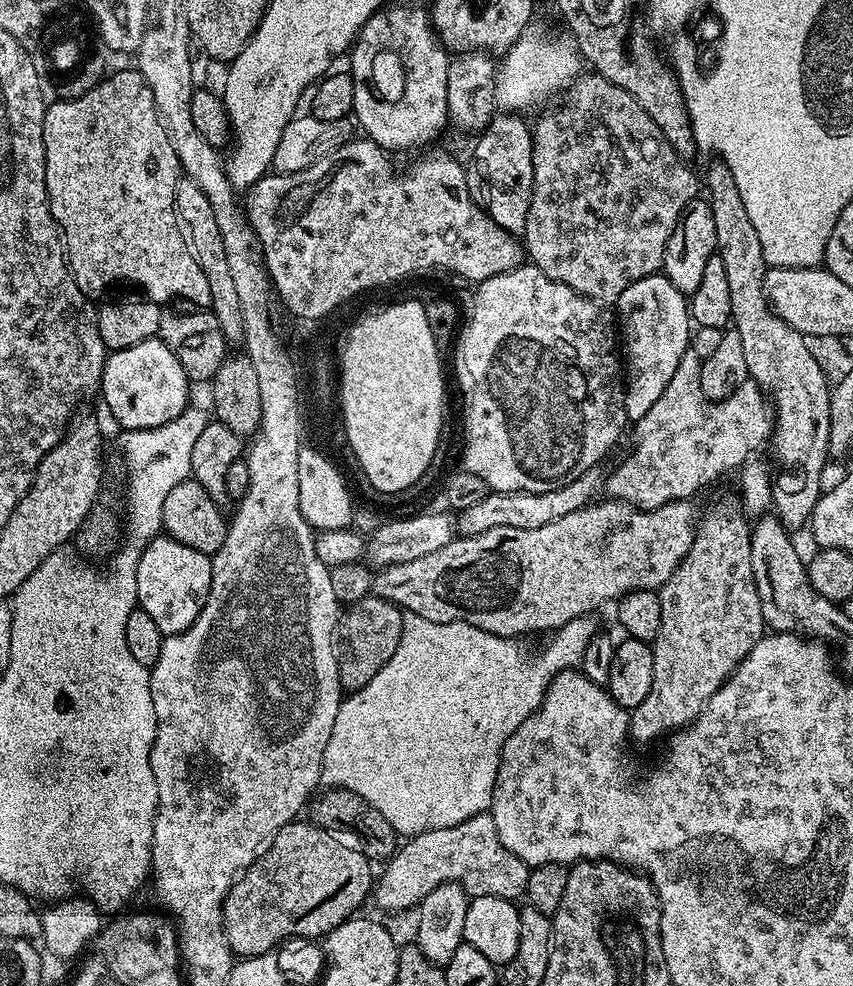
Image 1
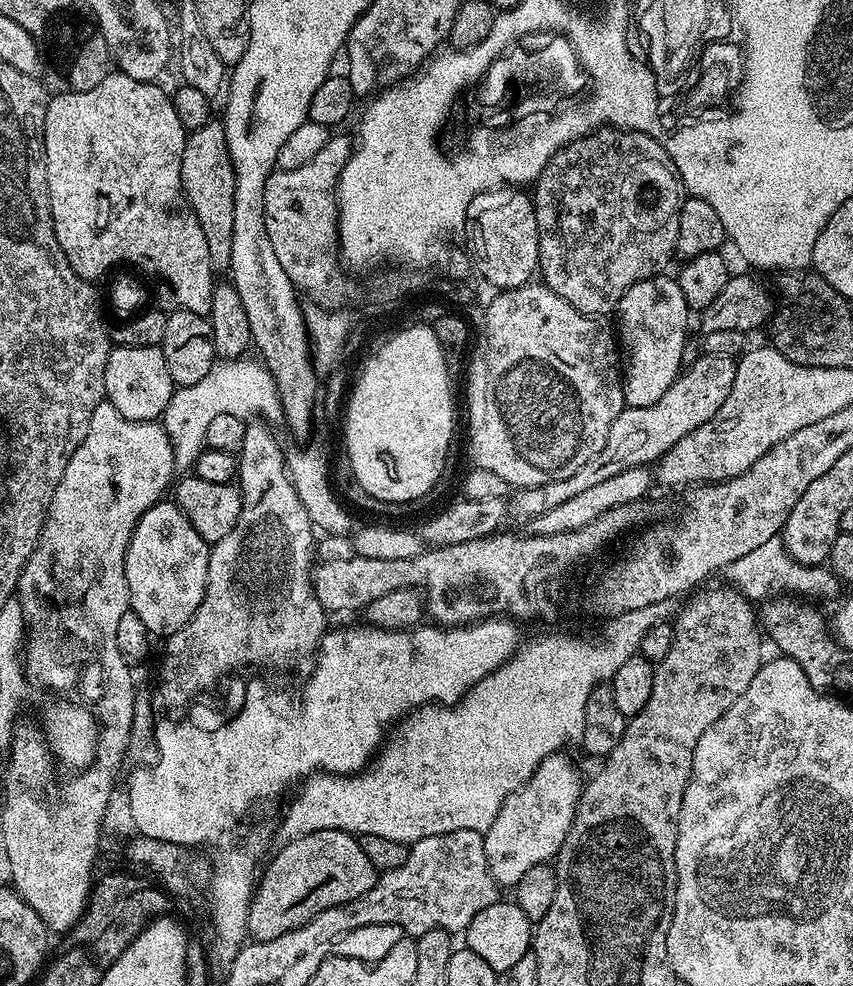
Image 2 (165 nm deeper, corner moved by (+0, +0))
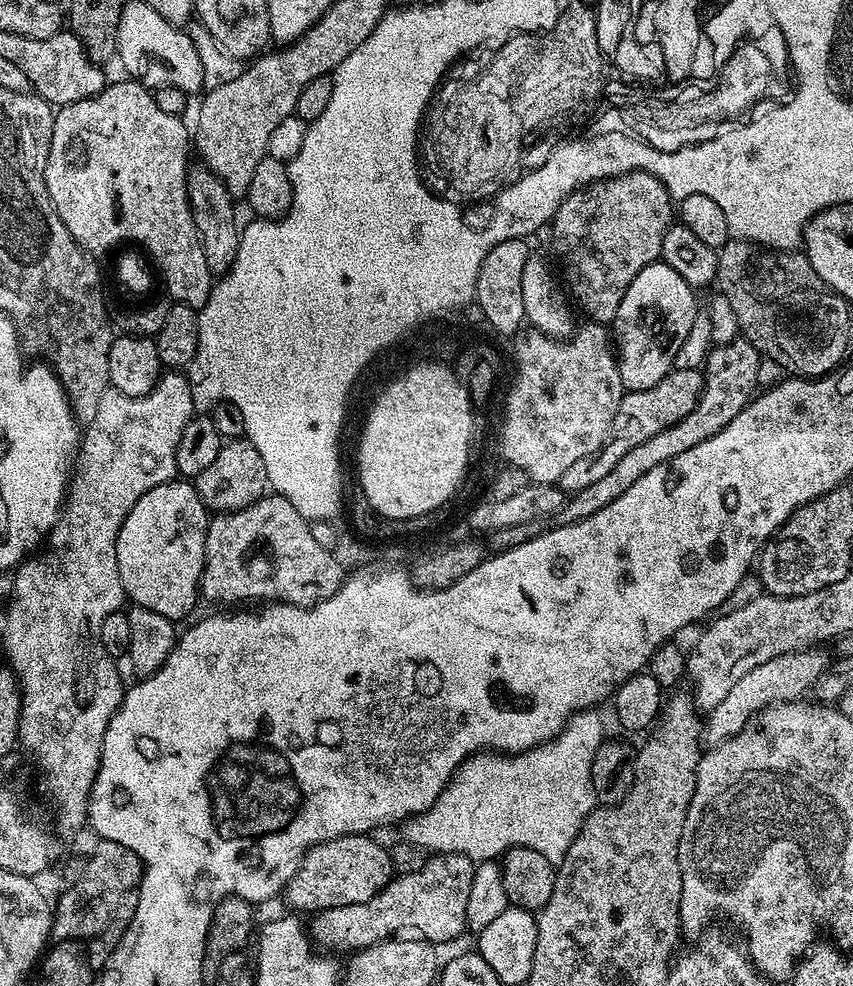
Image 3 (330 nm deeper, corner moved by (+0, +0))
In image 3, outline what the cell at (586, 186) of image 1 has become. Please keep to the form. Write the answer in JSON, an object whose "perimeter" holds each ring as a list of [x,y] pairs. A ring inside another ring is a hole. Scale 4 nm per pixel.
{"perimeter":[[[627,172],[608,180],[595,180],[571,192],[552,215],[552,248],[560,255],[567,287],[573,288],[571,299],[580,303],[589,321],[611,325],[618,314],[618,306],[634,278],[642,274],[647,264],[660,260],[662,238],[674,223],[674,201],[666,186],[649,172]]]}

